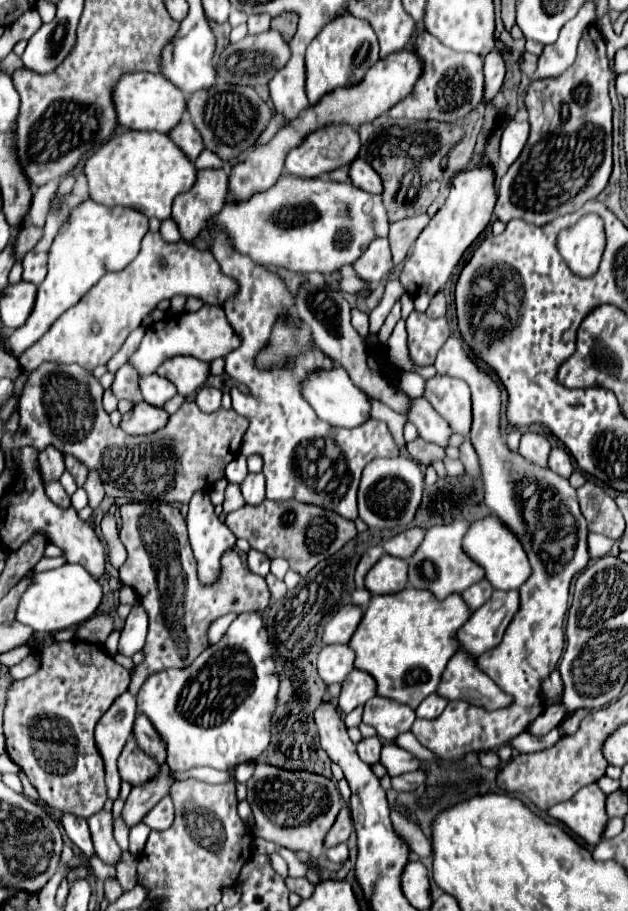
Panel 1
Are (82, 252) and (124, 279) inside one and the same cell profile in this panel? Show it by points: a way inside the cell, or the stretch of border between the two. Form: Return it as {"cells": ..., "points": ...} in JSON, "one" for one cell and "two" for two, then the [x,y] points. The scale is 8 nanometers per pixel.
{"cells":"two","points":[[69,309],[78,304],[79,300],[105,274],[118,272],[126,268],[137,257],[142,239],[149,231]]}

